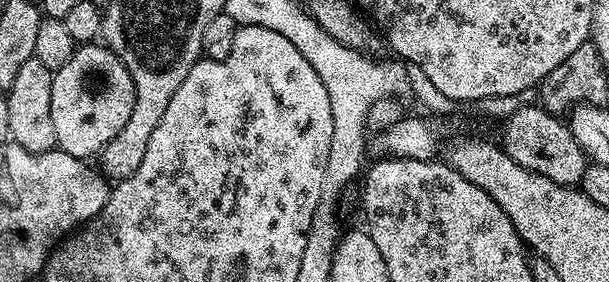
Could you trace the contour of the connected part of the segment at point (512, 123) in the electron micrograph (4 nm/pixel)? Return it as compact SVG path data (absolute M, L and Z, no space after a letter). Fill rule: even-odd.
M536 103L515 108L503 120L505 129L501 132L499 144L505 149L505 153L519 162L519 166L535 174L543 174L543 178L551 178L551 182L559 182L568 188L580 185L587 167L587 157L570 134L566 121L560 115L545 111Z

